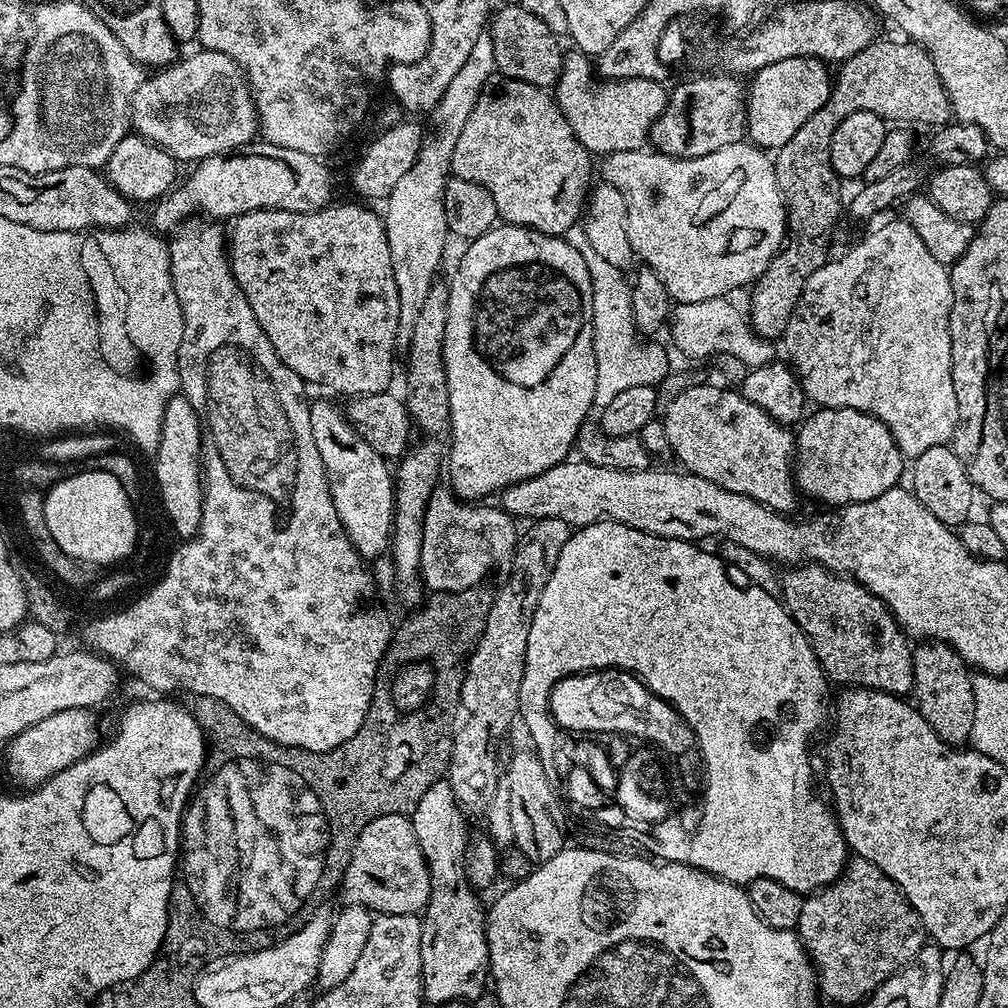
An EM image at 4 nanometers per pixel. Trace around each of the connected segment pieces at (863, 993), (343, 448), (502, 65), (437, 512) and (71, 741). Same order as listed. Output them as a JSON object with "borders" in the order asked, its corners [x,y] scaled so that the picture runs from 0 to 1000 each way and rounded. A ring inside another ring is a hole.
{"borders":[[[[852,851],[842,852],[830,873],[799,892],[789,920],[798,937],[798,943],[808,957],[813,983],[816,987],[818,984],[829,996],[845,998],[861,991],[876,972],[881,972],[909,951],[919,936],[919,918],[913,914],[913,908],[896,880],[871,859],[867,859],[865,854]]],[[[325,397],[309,398],[308,431],[312,431],[327,494],[345,537],[358,553],[377,552],[380,548],[382,551],[390,534],[391,513],[391,505],[385,501],[385,495],[391,491],[391,468],[386,457],[353,430],[342,406]]],[[[510,2],[500,4],[487,13],[482,24],[482,34],[486,38],[490,50],[492,71],[501,79],[517,79],[526,81],[535,87],[545,88],[551,84],[556,75],[558,52],[553,37],[538,22],[538,18],[530,18],[526,10],[518,10]]],[[[434,482],[429,487],[425,499],[424,510],[421,511],[420,538],[418,546],[418,560],[416,574],[420,582],[426,583],[426,588],[454,587],[463,583],[470,583],[481,578],[480,574],[491,563],[505,559],[512,549],[514,535],[511,515],[500,507],[499,503],[482,502],[483,500],[469,500],[455,495],[445,483]]],[[[71,702],[58,704],[43,712],[37,719],[22,724],[7,735],[4,750],[8,753],[8,770],[21,778],[21,783],[35,784],[41,778],[64,766],[73,756],[85,752],[100,741],[99,714],[91,702]]]]}

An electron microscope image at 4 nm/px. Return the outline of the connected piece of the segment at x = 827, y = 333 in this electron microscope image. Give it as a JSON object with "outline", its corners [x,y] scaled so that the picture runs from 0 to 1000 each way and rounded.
{"outline":[[[896,216],[885,218],[874,226],[857,234],[838,254],[830,258],[822,257],[808,272],[802,274],[800,284],[796,288],[796,296],[792,296],[792,304],[788,304],[788,312],[784,312],[784,319],[776,334],[776,345],[782,348],[781,360],[785,362],[794,375],[794,382],[799,394],[806,397],[813,405],[846,405],[852,409],[861,409],[869,413],[885,429],[893,449],[899,454],[908,454],[919,450],[923,442],[935,442],[943,438],[950,423],[950,395],[946,391],[946,375],[944,374],[944,340],[942,339],[942,304],[944,303],[944,275],[941,267],[923,252],[919,240]]]}

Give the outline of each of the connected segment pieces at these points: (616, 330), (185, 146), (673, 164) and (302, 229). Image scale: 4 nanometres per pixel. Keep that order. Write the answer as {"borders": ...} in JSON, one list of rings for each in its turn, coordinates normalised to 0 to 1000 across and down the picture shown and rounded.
{"borders":[[[[574,221],[565,224],[559,232],[560,238],[577,252],[577,260],[581,260],[581,268],[585,268],[585,284],[587,285],[587,334],[589,335],[589,355],[593,363],[593,379],[589,383],[589,402],[592,406],[598,406],[608,398],[617,387],[629,383],[654,382],[661,370],[665,368],[663,361],[663,349],[655,341],[642,341],[642,336],[637,335],[632,328],[630,317],[627,314],[625,278],[613,264],[607,264],[585,244],[581,236],[581,228]]],[[[197,50],[191,56],[176,59],[170,65],[152,70],[133,89],[129,104],[129,123],[134,134],[165,149],[177,161],[197,161],[206,155],[221,155],[251,142],[256,131],[254,106],[238,67],[215,52]]],[[[745,141],[732,143],[721,143],[704,153],[696,153],[692,157],[675,157],[674,155],[661,155],[650,149],[632,149],[630,151],[610,151],[608,155],[598,160],[598,178],[608,183],[620,194],[623,205],[623,230],[627,241],[627,249],[632,255],[635,254],[642,265],[647,266],[649,272],[661,284],[666,297],[674,302],[685,300],[697,300],[701,297],[721,295],[729,286],[741,287],[753,278],[754,273],[764,264],[769,254],[774,253],[780,242],[780,231],[782,225],[782,207],[778,200],[778,194],[774,191],[772,177],[770,176],[770,165],[767,156],[759,148],[751,147]]],[[[335,202],[316,206],[313,210],[285,210],[275,206],[261,206],[233,215],[229,223],[231,226],[228,226],[228,257],[232,276],[240,292],[244,292],[248,308],[252,308],[252,315],[256,315],[256,323],[260,323],[264,335],[268,335],[268,343],[272,343],[276,355],[280,355],[280,359],[307,382],[318,381],[329,389],[338,389],[341,395],[352,395],[383,389],[390,384],[389,360],[393,357],[393,332],[397,326],[395,284],[391,284],[391,268],[387,264],[387,244],[380,217],[374,211],[372,214],[367,207],[356,206],[353,202]]]]}

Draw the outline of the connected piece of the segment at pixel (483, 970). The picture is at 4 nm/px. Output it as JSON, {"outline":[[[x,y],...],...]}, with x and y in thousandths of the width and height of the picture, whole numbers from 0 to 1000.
{"outline":[[[443,773],[433,774],[425,779],[419,792],[408,803],[407,813],[415,839],[425,852],[425,866],[429,872],[429,882],[425,897],[419,906],[419,970],[421,971],[420,991],[433,998],[439,998],[447,992],[473,992],[486,976],[484,958],[484,915],[481,898],[476,898],[473,882],[464,873],[464,850],[466,848],[466,828],[461,803],[456,801],[450,784]]]}

